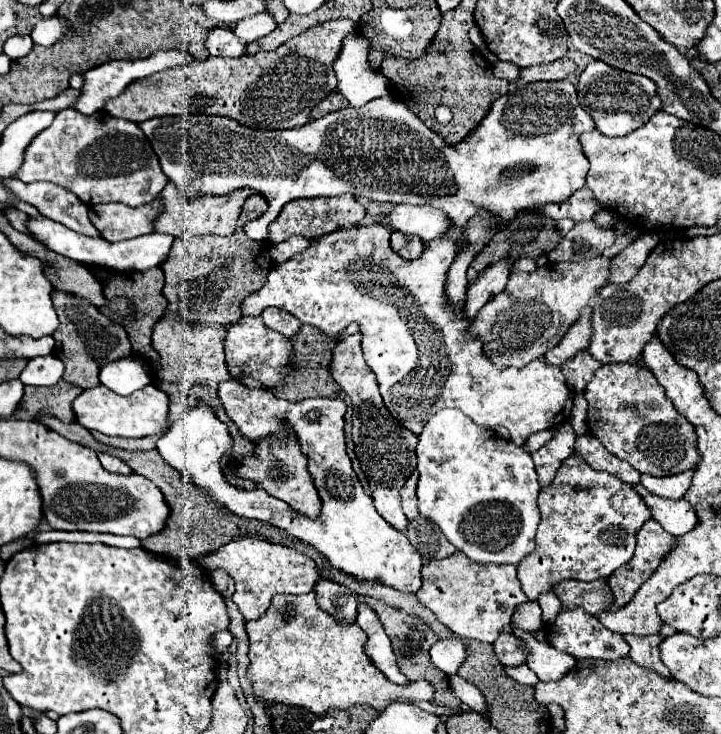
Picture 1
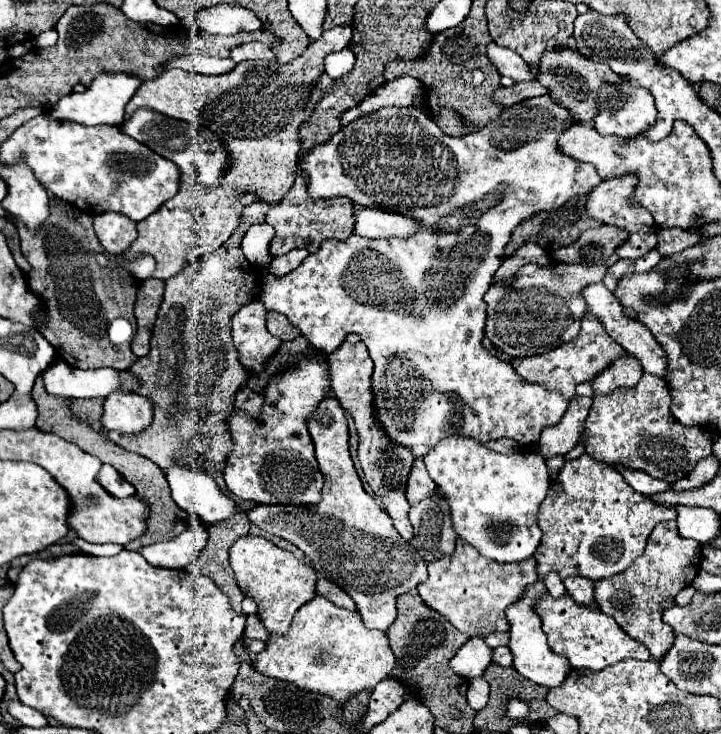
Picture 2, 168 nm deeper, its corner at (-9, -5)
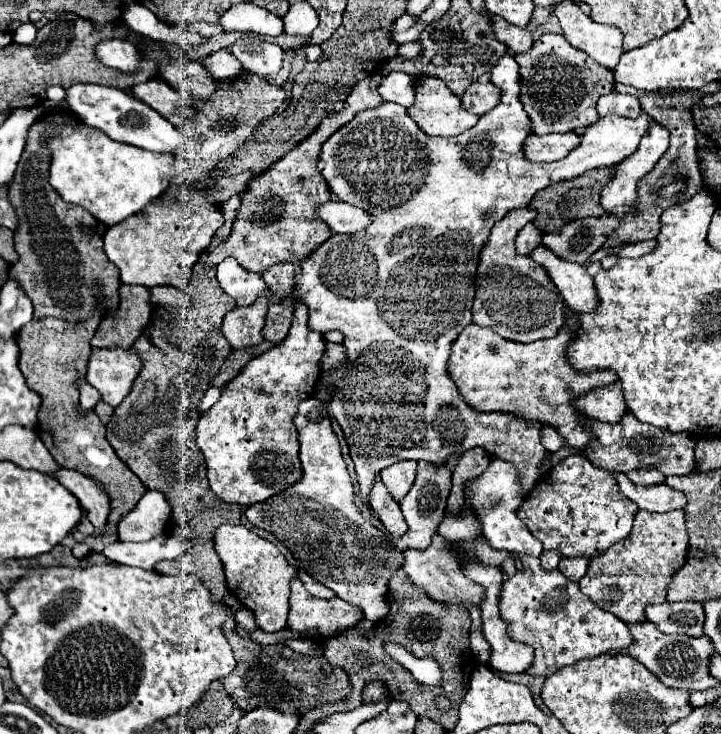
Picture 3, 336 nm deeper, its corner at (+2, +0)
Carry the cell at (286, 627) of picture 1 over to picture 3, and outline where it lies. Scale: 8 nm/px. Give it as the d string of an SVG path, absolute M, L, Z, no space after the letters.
M294 577L290 581L290 589L292 589L292 595L290 595L290 615L288 615L288 627L294 629L294 631L306 631L306 629L318 629L320 635L316 637L316 641L320 641L320 645L324 645L330 637L336 637L340 633L344 633L346 629L354 627L364 615L362 615L362 609L356 609L356 605L340 599L340 597L332 597L332 599L318 599L318 597L312 597L302 581L298 577Z

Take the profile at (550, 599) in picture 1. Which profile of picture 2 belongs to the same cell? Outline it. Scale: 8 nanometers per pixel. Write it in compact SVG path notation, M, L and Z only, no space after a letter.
M549 572L545 580L547 580L545 586L547 586L547 590L549 590L549 594L551 594L553 598L559 598L559 596L565 594L565 586L563 586L561 578L559 578L555 572Z

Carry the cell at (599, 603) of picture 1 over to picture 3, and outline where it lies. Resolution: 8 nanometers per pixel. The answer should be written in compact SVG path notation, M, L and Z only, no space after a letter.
M562 557L558 569L570 581L580 581L588 569L588 557Z

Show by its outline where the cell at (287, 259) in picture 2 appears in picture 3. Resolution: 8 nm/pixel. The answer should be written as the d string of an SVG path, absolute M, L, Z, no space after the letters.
M282 263L282 265L272 265L270 269L264 271L264 281L270 289L270 293L276 299L288 299L290 291L294 289L294 265L292 263Z

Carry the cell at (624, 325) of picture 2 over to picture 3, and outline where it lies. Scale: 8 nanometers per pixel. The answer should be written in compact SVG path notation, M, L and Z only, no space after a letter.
M538 245L530 253L530 257L546 269L548 277L554 281L554 285L558 287L558 291L568 307L578 309L578 311L590 311L590 309L598 307L594 281L582 265L556 257L544 245Z

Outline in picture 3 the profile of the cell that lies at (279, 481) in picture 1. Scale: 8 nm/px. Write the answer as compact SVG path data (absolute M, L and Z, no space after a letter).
M296 301L288 337L248 361L242 373L224 385L220 401L200 417L196 445L206 459L210 489L222 501L248 507L282 493L300 479L298 433L292 421L300 401L316 393L324 351L322 333L308 327L308 309Z

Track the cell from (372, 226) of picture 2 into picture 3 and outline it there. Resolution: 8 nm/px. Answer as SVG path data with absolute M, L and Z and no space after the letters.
M326 201L324 205L320 205L316 209L316 215L320 221L324 221L332 233L346 233L352 235L356 231L362 231L364 227L368 227L370 215L358 207L352 207L348 203L342 201Z

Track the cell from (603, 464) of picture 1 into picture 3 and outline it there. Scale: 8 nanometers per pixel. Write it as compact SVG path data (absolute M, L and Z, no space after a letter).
M636 469L636 471L632 471L632 473L628 473L628 477L636 483L636 485L644 485L644 487L648 487L648 485L660 485L660 483L664 483L664 475L662 473L658 473L658 471L648 471L648 469Z

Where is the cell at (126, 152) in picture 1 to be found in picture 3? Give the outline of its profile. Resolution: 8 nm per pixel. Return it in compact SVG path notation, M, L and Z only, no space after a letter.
M60 125L48 141L52 153L50 185L68 203L82 205L108 227L136 215L154 197L160 197L176 175L172 153L152 153L134 145L116 143L88 125Z

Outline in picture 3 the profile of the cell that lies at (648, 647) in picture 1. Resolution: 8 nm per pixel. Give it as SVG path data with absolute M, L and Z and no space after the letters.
M638 511L634 517L634 527L630 535L624 541L618 541L612 545L612 549L606 549L600 553L600 557L592 557L586 575L580 579L580 589L584 595L588 595L600 609L606 609L614 613L624 623L642 623L646 621L644 607L648 603L664 603L666 601L666 589L668 583L686 561L688 551L688 533L684 527L684 513L682 511L668 511L668 513L648 513Z

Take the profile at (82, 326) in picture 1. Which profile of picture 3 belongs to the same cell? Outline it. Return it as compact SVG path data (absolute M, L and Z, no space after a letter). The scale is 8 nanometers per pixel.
M48 109L44 117L32 125L16 177L10 185L10 201L20 217L16 231L18 263L10 265L10 277L18 279L28 297L34 303L34 317L62 317L66 321L84 321L92 317L98 301L92 293L92 285L98 283L106 295L104 311L118 307L120 273L114 263L108 261L102 249L102 235L84 235L80 225L92 225L94 217L80 205L60 199L56 189L48 183L50 153L44 143L44 135L52 135L54 125L80 125L80 119L70 109Z

